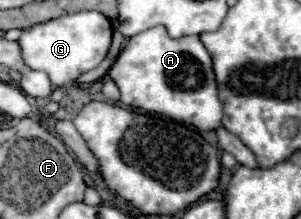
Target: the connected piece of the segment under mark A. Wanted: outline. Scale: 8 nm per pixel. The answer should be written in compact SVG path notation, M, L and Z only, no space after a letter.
M153 26L125 42L125 48L121 50L113 68L109 70L109 76L121 90L121 104L125 104L133 110L139 110L145 114L167 116L171 120L191 124L197 130L217 130L221 126L223 102L219 100L219 94L217 94L213 60L199 36L183 36L179 40L173 40L167 34L165 26Z

